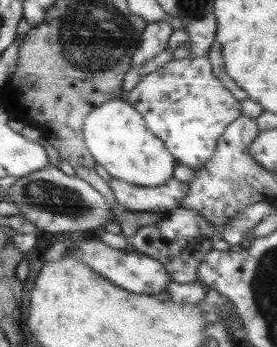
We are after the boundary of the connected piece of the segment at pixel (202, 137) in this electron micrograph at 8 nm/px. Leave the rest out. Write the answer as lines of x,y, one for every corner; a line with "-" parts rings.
191,57
175,59
160,69
146,74
129,92
126,101
142,113
145,125
153,135
159,137
166,149
174,157
176,164
191,168
201,168
216,151
218,138
224,134
226,127
242,116
241,102
236,100
230,90
210,71
209,57

